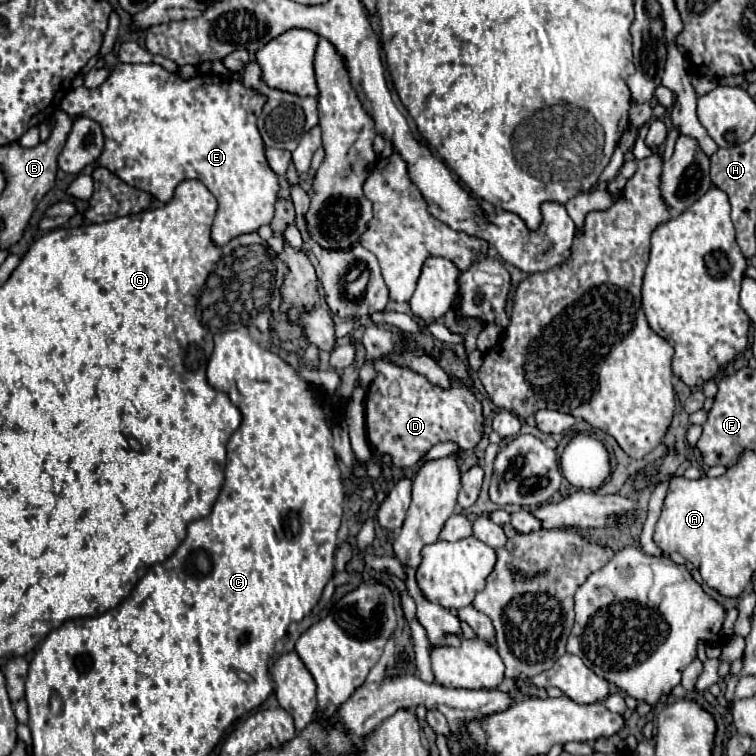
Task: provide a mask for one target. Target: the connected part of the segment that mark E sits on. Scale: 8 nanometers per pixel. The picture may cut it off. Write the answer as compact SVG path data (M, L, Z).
M117 64L99 88L89 90L81 86L71 90L63 98L61 110L73 118L87 116L101 124L105 148L97 164L115 172L129 186L145 190L161 202L169 202L177 184L185 178L201 180L219 202L211 240L217 246L225 246L235 236L257 232L263 224L269 224L275 212L279 182L277 174L273 174L267 164L265 146L257 130L257 118L265 102L265 96L245 88L239 80L223 78L219 74L209 72L205 76L183 80L157 64Z

